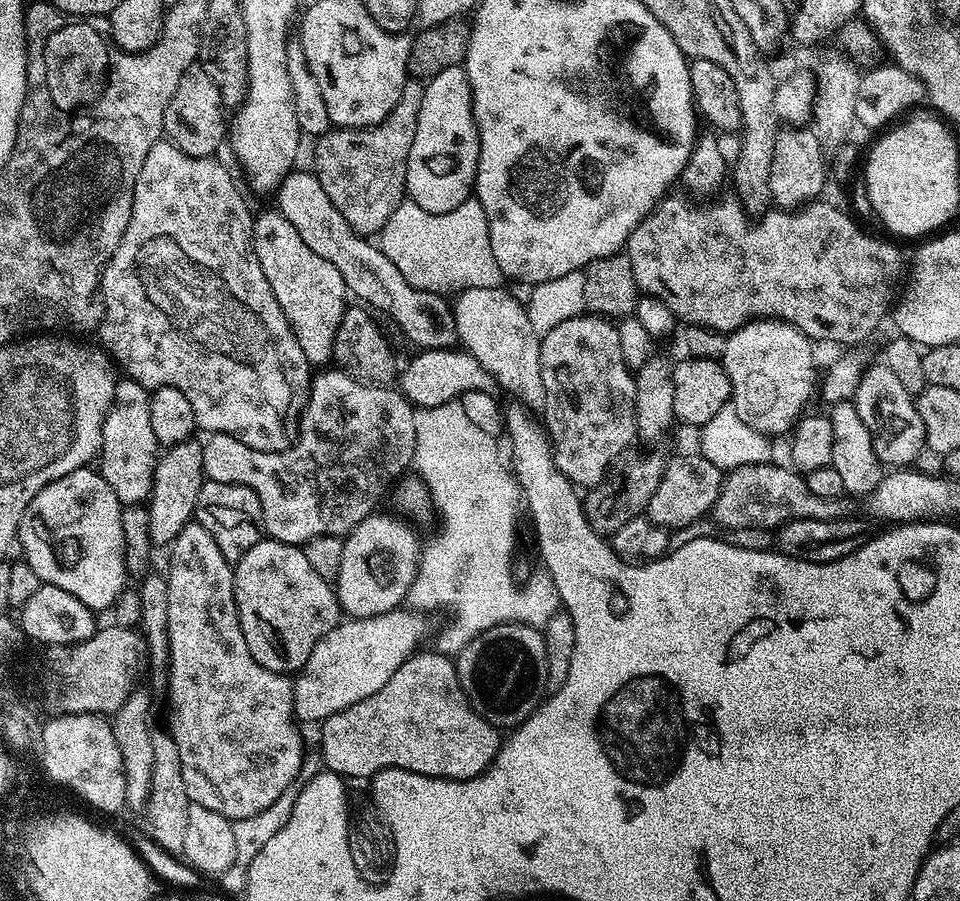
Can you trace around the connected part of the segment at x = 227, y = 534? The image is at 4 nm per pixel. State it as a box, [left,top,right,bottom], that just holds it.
[195,478,265,562]

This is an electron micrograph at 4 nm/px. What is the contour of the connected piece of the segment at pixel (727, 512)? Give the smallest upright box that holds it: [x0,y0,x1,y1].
[710,462,841,530]

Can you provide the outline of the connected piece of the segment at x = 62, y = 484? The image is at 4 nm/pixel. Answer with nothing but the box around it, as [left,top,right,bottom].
[18,467,130,614]

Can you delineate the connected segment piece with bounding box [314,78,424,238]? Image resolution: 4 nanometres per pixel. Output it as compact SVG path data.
M410 78L404 83L404 89L394 110L380 124L372 128L336 128L325 132L315 141L315 176L327 197L338 208L342 217L346 218L352 231L360 236L375 237L390 218L391 212L398 207L401 200L405 199L406 166L410 146L414 142L414 130L418 126L418 110L422 110L423 97L424 84L415 78Z

